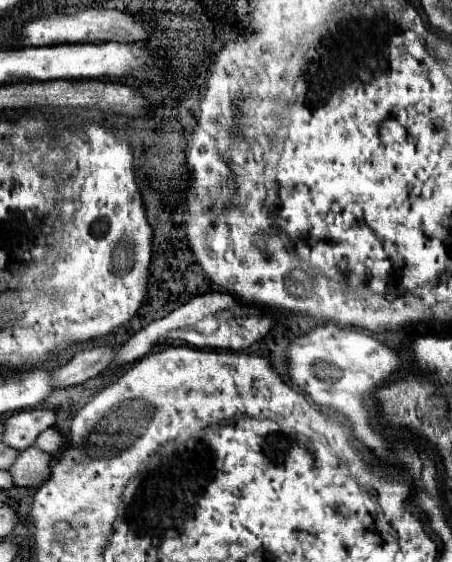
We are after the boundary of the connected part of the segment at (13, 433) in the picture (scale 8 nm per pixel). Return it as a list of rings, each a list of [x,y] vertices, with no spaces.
[[[24,410],[16,412],[2,420],[2,442],[10,448],[24,450],[34,444],[38,432],[54,426],[54,412],[52,410]]]

